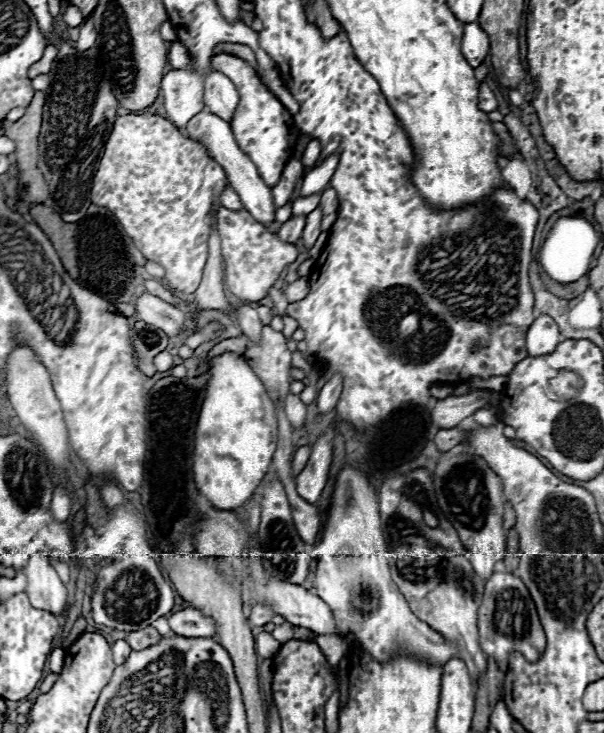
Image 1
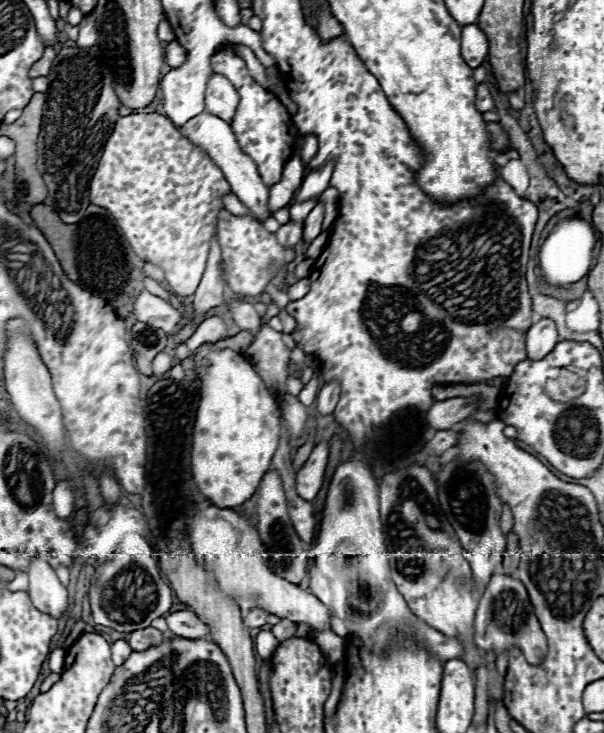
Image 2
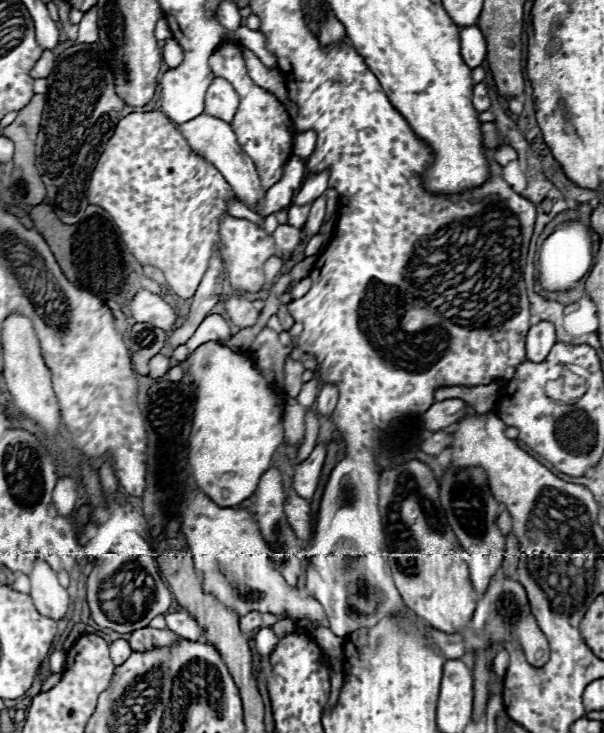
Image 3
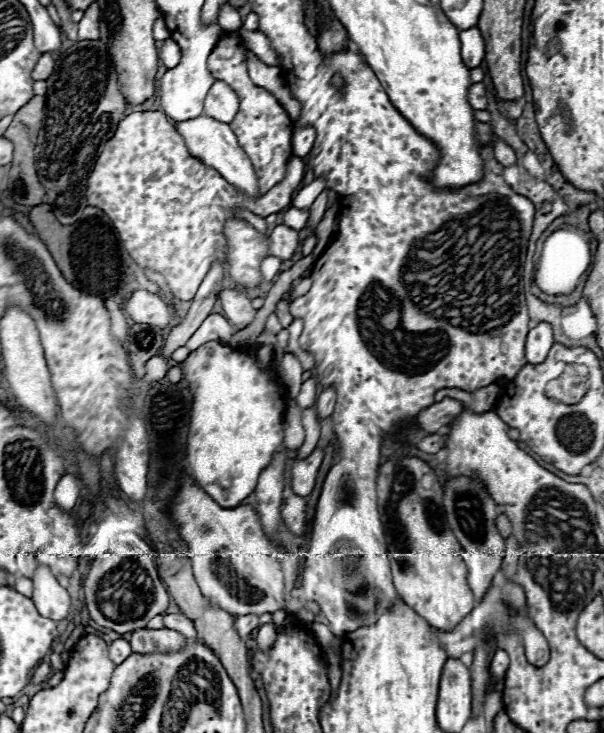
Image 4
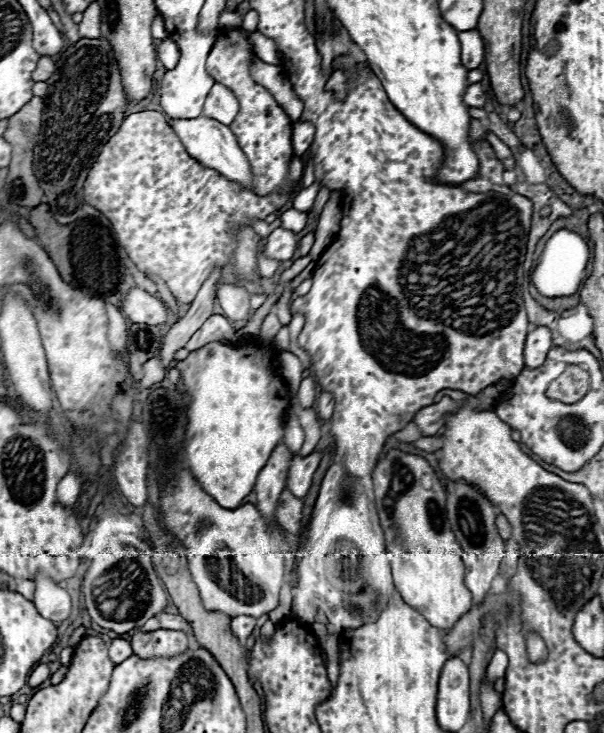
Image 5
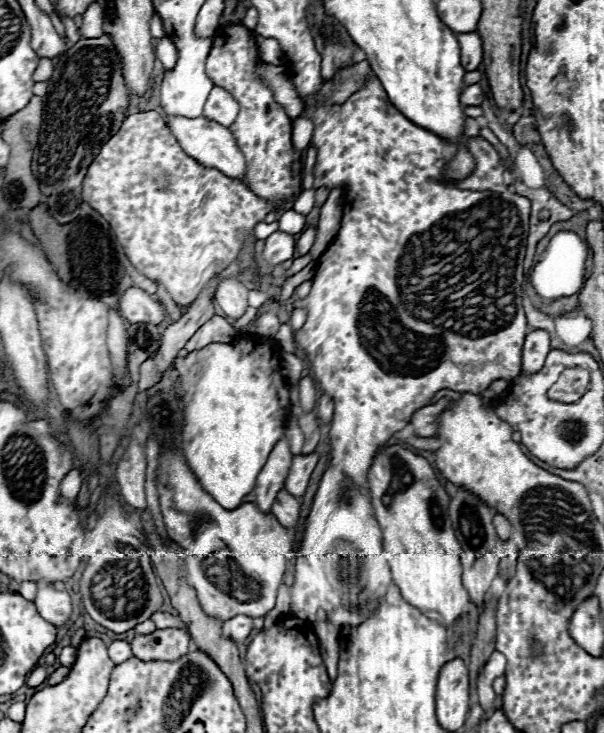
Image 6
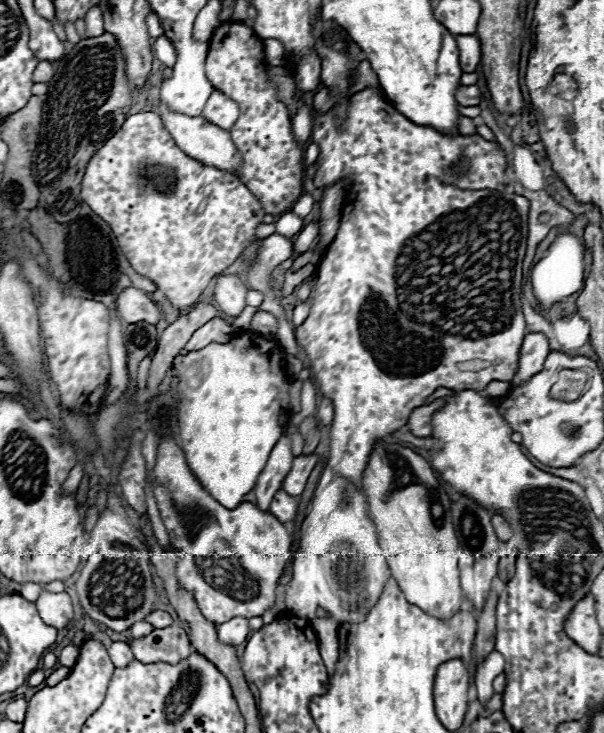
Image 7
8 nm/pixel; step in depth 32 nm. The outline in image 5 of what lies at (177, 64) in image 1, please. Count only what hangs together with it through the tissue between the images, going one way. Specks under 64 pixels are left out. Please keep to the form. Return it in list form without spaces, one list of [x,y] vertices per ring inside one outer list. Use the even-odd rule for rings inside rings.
[[[172,40],[160,42],[160,46],[158,46],[158,60],[162,60],[166,70],[172,70],[176,66],[178,58],[180,58],[180,52],[178,52],[178,48],[176,48],[176,44]]]

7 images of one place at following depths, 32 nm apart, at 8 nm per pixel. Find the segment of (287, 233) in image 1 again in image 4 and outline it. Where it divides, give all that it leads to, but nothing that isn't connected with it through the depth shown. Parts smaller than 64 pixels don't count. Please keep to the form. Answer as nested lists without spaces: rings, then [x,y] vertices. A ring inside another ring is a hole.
[[[276,226],[268,238],[270,238],[268,256],[280,258],[280,260],[290,260],[300,242],[298,232],[292,228],[286,228],[286,226]]]

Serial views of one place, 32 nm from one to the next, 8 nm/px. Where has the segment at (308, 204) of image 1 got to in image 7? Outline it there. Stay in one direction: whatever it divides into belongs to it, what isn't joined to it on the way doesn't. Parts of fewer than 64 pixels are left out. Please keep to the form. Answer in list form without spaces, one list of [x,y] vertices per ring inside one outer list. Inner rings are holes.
[[[286,212],[282,214],[278,220],[276,220],[276,232],[278,234],[284,234],[284,236],[294,236],[302,230],[302,218],[294,216],[292,212]]]

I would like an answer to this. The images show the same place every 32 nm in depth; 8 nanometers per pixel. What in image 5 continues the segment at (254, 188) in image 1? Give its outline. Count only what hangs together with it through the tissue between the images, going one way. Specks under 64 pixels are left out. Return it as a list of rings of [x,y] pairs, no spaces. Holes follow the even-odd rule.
[[[200,116],[200,118],[168,118],[168,124],[172,126],[172,130],[176,132],[176,136],[180,138],[182,146],[186,148],[186,152],[196,158],[200,164],[204,164],[206,168],[214,168],[220,174],[224,174],[228,180],[242,184],[244,188],[252,190],[252,174],[250,174],[250,164],[244,156],[244,152],[240,150],[236,136],[232,134],[232,130],[212,118]]]

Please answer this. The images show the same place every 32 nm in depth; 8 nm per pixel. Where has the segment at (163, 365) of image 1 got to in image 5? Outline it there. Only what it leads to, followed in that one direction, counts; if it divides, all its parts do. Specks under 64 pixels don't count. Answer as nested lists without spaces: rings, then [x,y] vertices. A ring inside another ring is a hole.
[[[150,358],[148,362],[144,362],[142,366],[142,380],[140,380],[140,388],[150,388],[152,384],[160,382],[164,378],[166,370],[162,368],[162,364],[158,362],[158,358]]]

